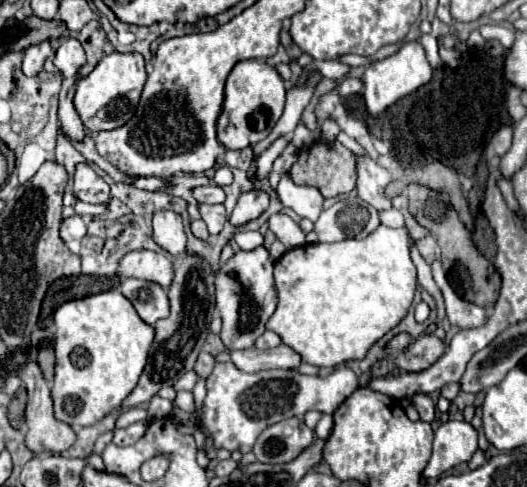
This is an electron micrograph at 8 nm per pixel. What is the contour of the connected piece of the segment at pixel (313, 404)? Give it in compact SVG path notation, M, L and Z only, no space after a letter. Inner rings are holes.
M232 362L216 364L206 380L208 394L204 398L204 426L210 430L216 448L250 452L256 438L268 426L292 418L304 416L308 410L320 410L332 414L346 396L358 388L358 378L348 366L336 368L326 378L304 376L298 370L264 370L256 374L234 368Z

